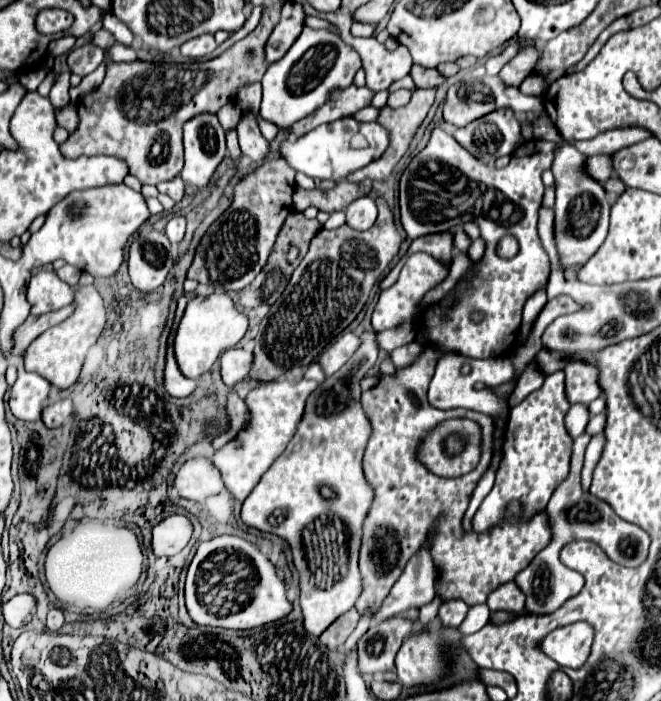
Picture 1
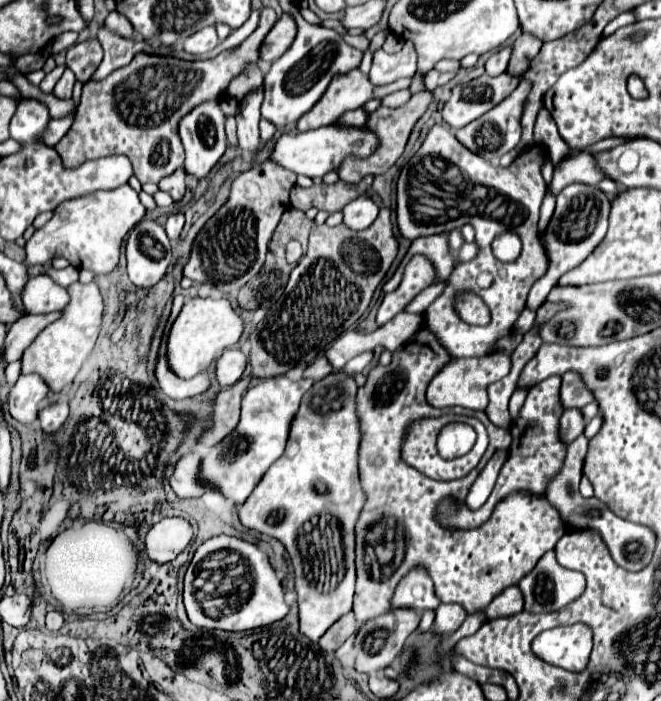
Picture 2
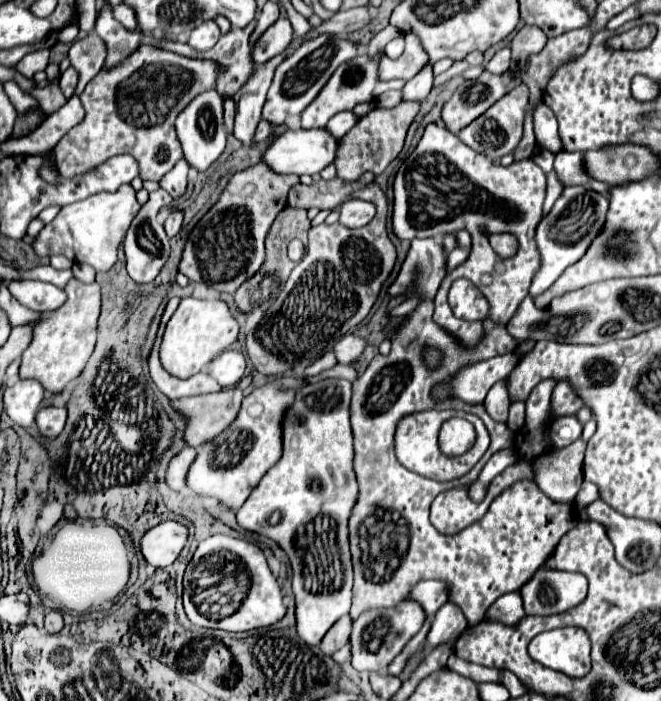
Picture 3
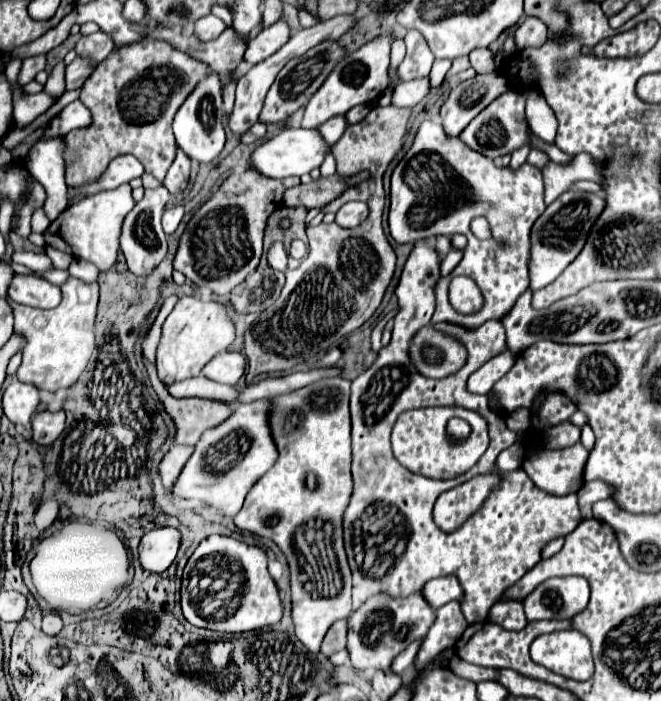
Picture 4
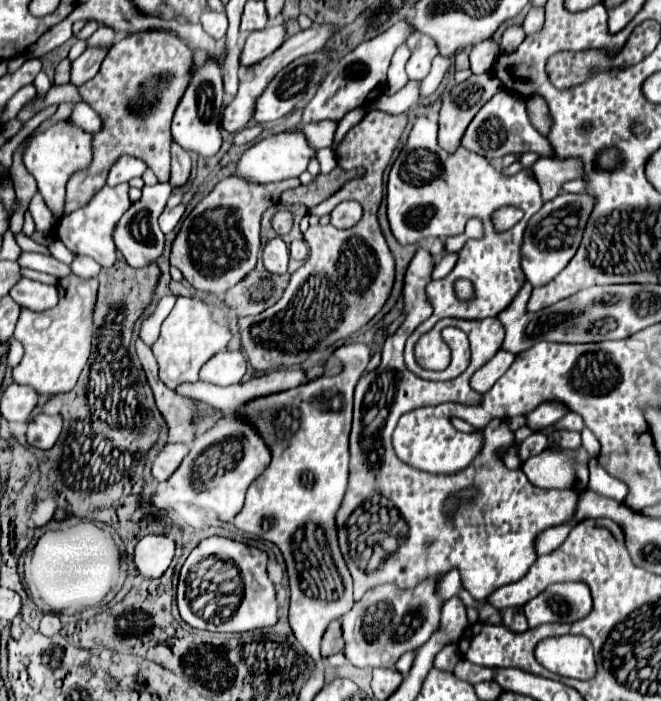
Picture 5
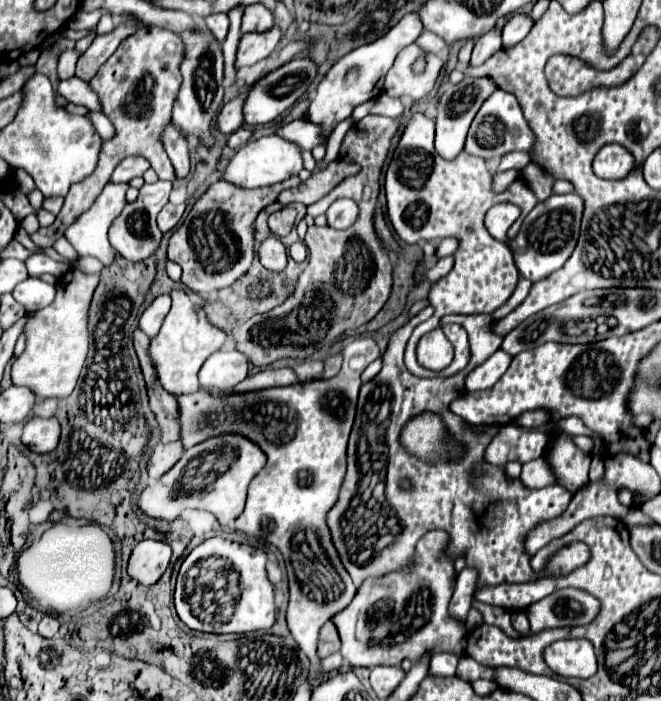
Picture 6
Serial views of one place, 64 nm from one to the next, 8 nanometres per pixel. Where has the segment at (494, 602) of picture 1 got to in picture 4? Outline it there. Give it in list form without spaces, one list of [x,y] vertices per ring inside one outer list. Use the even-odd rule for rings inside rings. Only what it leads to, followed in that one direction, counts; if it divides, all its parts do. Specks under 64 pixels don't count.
[[[520,600],[496,602],[490,608],[490,620],[500,624],[502,628],[508,628],[508,630],[522,630],[528,624]]]

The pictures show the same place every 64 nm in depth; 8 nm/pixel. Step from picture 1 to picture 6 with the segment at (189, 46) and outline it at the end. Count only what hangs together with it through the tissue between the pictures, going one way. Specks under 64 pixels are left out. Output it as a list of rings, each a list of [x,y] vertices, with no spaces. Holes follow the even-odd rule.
[[[210,14],[204,18],[204,22],[206,22],[206,28],[214,34],[214,38],[220,40],[220,44],[222,44],[226,38],[226,32],[228,32],[228,16],[226,14]]]

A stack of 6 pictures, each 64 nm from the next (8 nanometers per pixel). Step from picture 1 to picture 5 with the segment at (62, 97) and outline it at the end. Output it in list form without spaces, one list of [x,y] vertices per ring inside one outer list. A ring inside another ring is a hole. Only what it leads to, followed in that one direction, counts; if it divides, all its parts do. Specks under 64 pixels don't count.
[[[86,48],[74,62],[72,62],[72,70],[70,70],[70,84],[74,86],[82,86],[88,78],[92,78],[104,56],[106,56],[108,50],[102,50],[102,48]]]

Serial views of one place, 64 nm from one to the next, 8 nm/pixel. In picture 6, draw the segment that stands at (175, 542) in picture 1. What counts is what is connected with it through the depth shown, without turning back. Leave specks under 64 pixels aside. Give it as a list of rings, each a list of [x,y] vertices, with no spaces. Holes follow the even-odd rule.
[[[142,540],[132,550],[128,574],[140,584],[154,584],[168,568],[170,556],[172,548],[164,540]]]

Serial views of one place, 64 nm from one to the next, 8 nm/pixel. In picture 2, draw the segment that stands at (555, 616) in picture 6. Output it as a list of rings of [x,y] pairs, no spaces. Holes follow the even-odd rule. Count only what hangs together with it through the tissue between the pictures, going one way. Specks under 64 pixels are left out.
[[[555,551],[545,553],[536,566],[520,580],[518,588],[524,594],[524,610],[526,612],[556,612],[576,600],[586,588],[585,576],[578,571],[568,570],[559,565],[556,560]],[[545,575],[545,576],[540,576]]]

